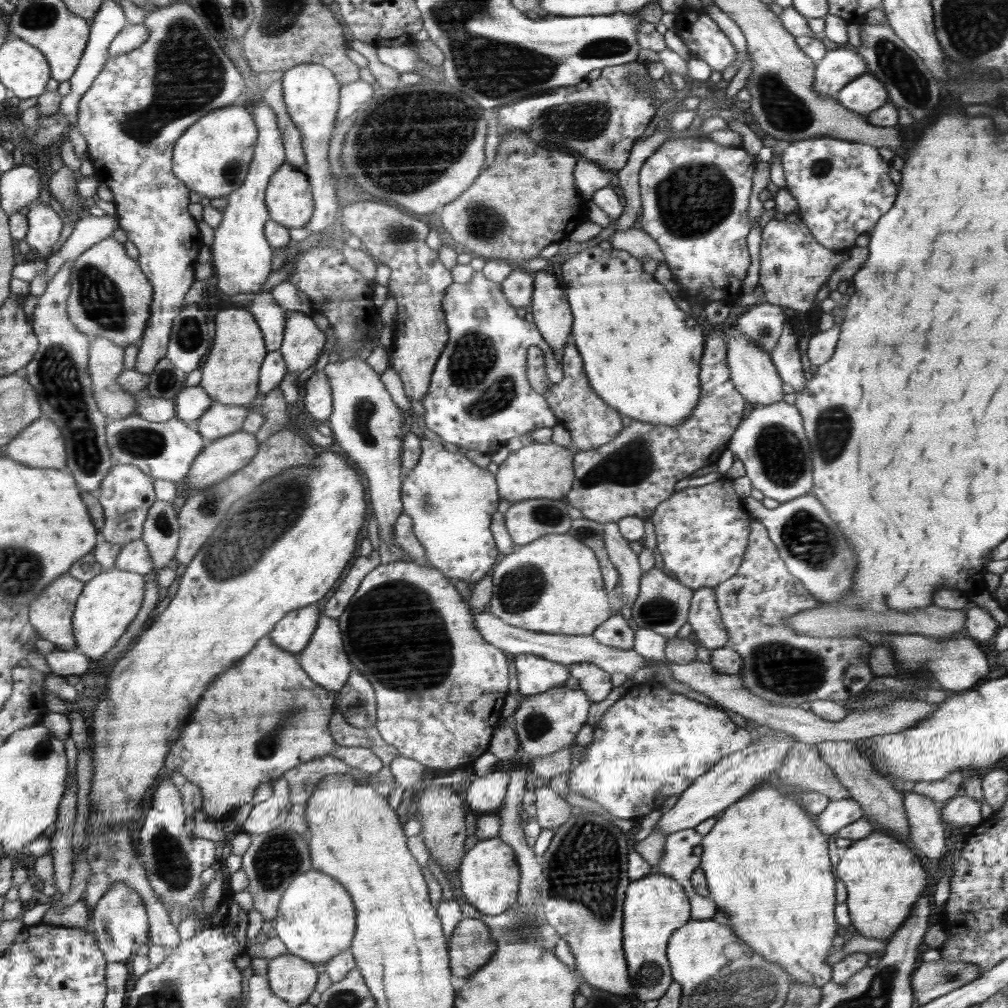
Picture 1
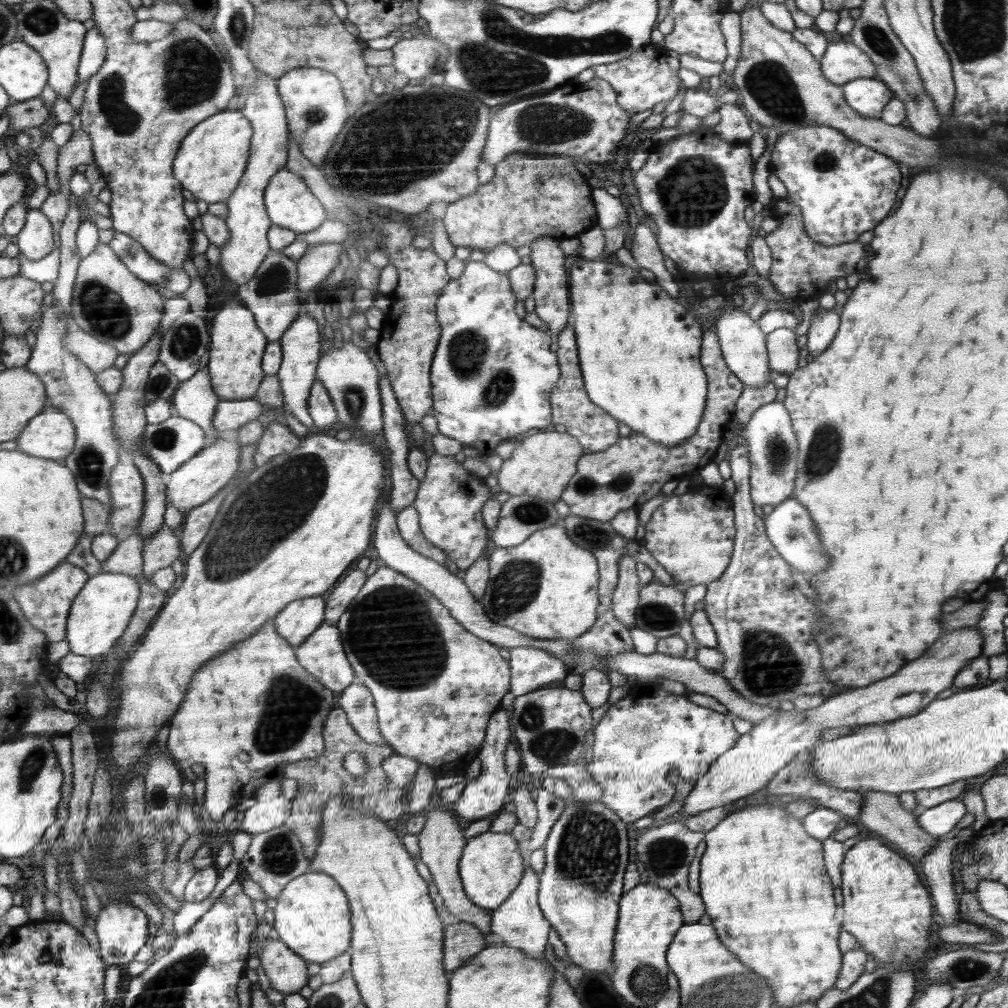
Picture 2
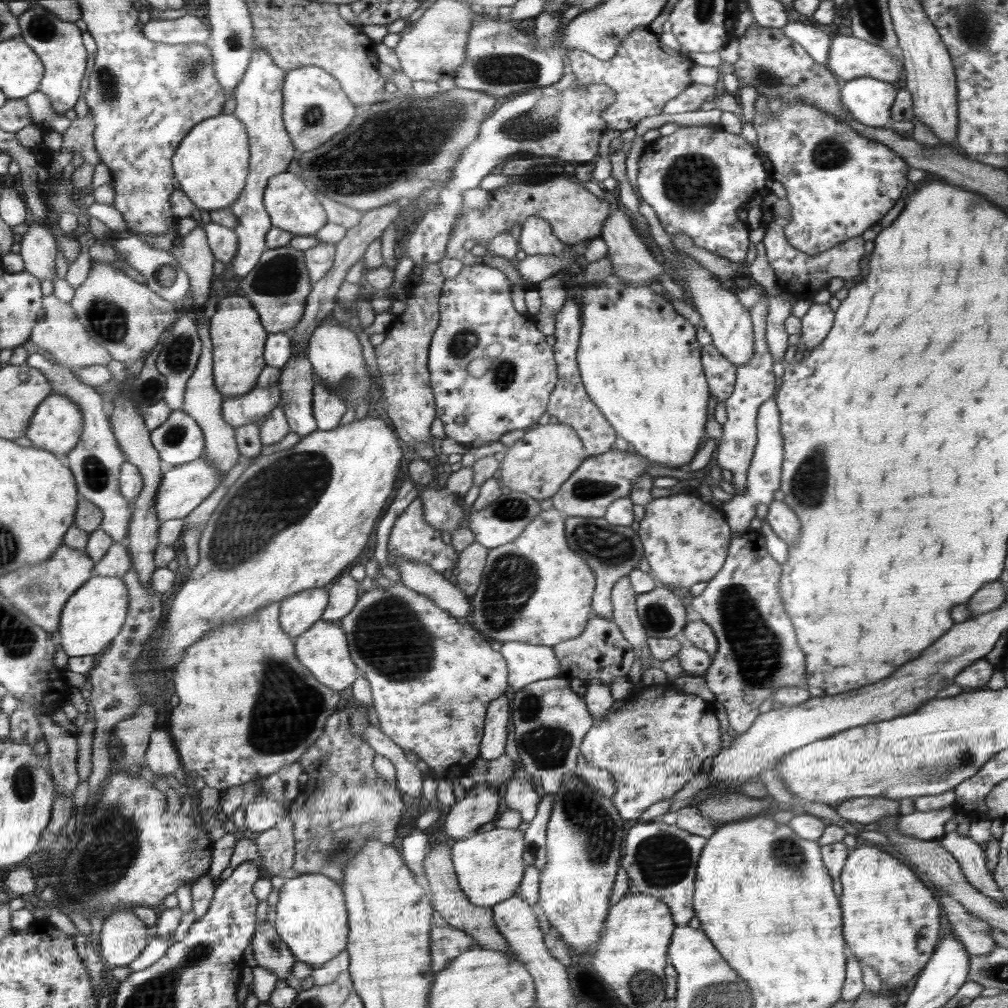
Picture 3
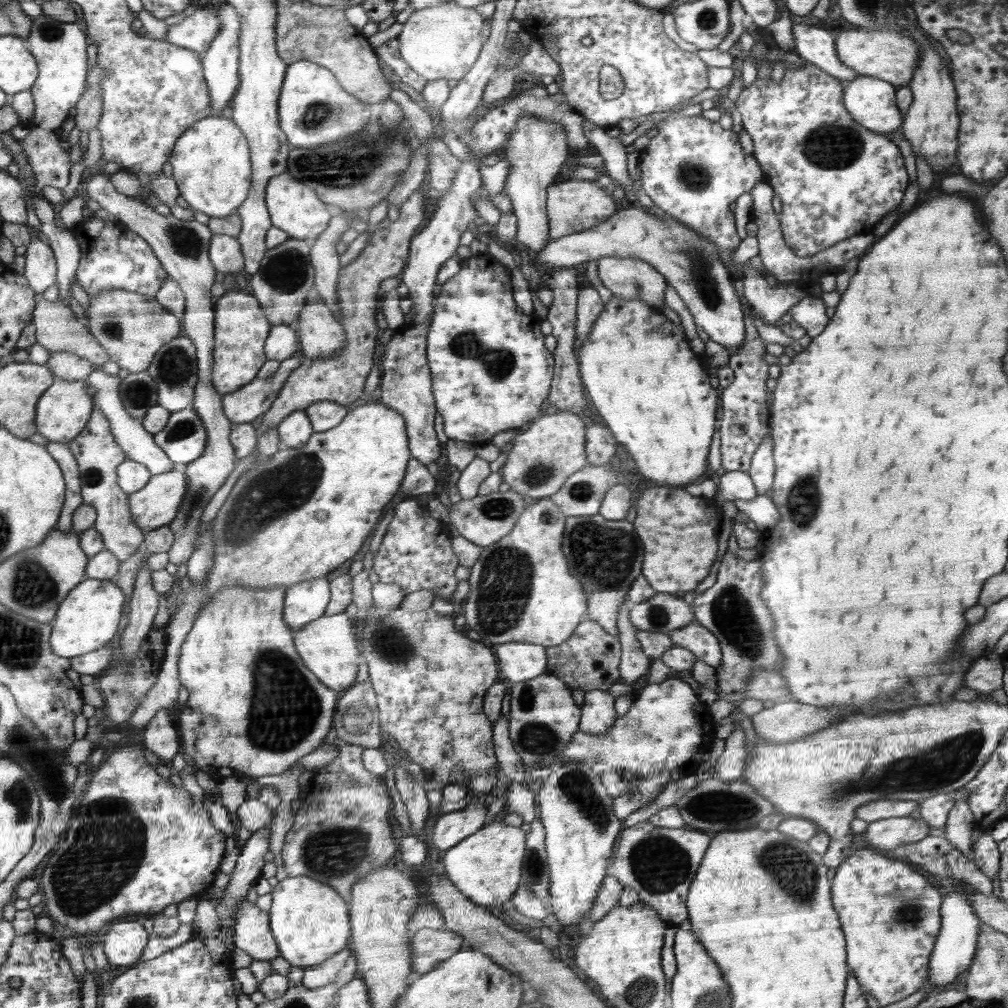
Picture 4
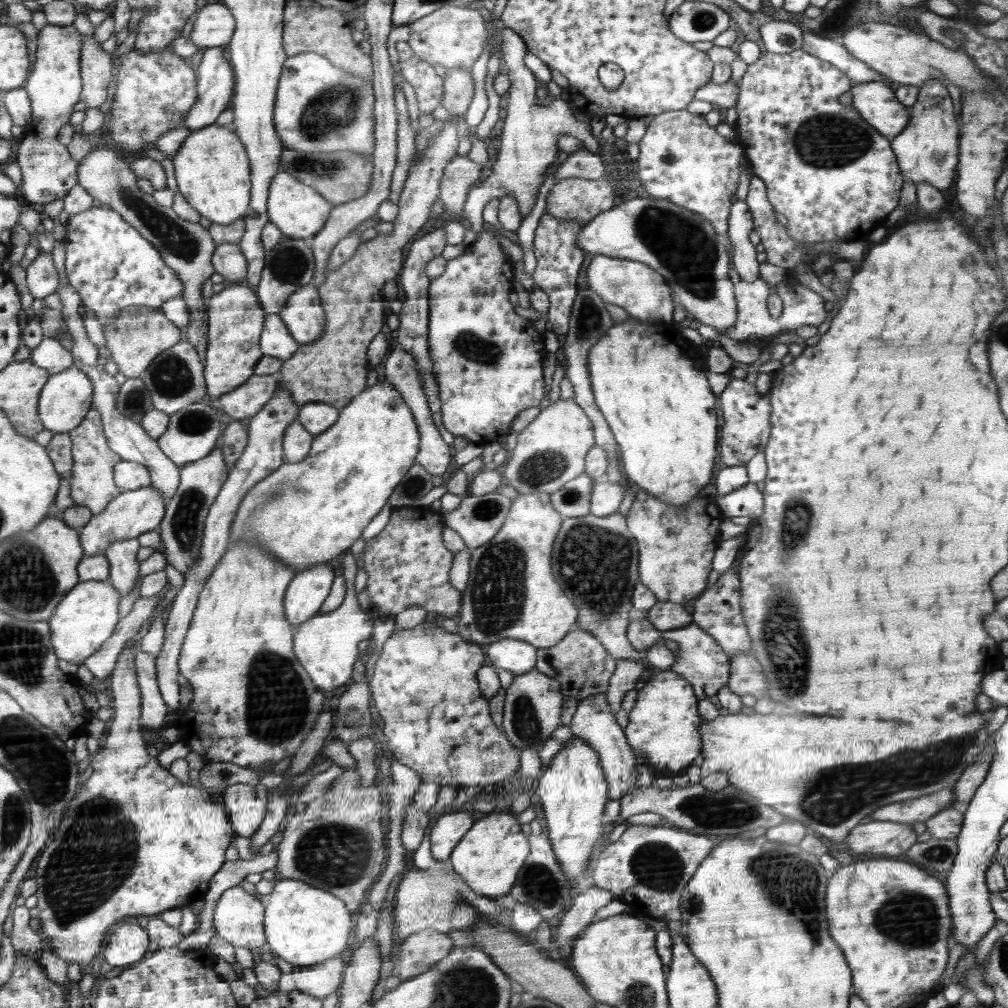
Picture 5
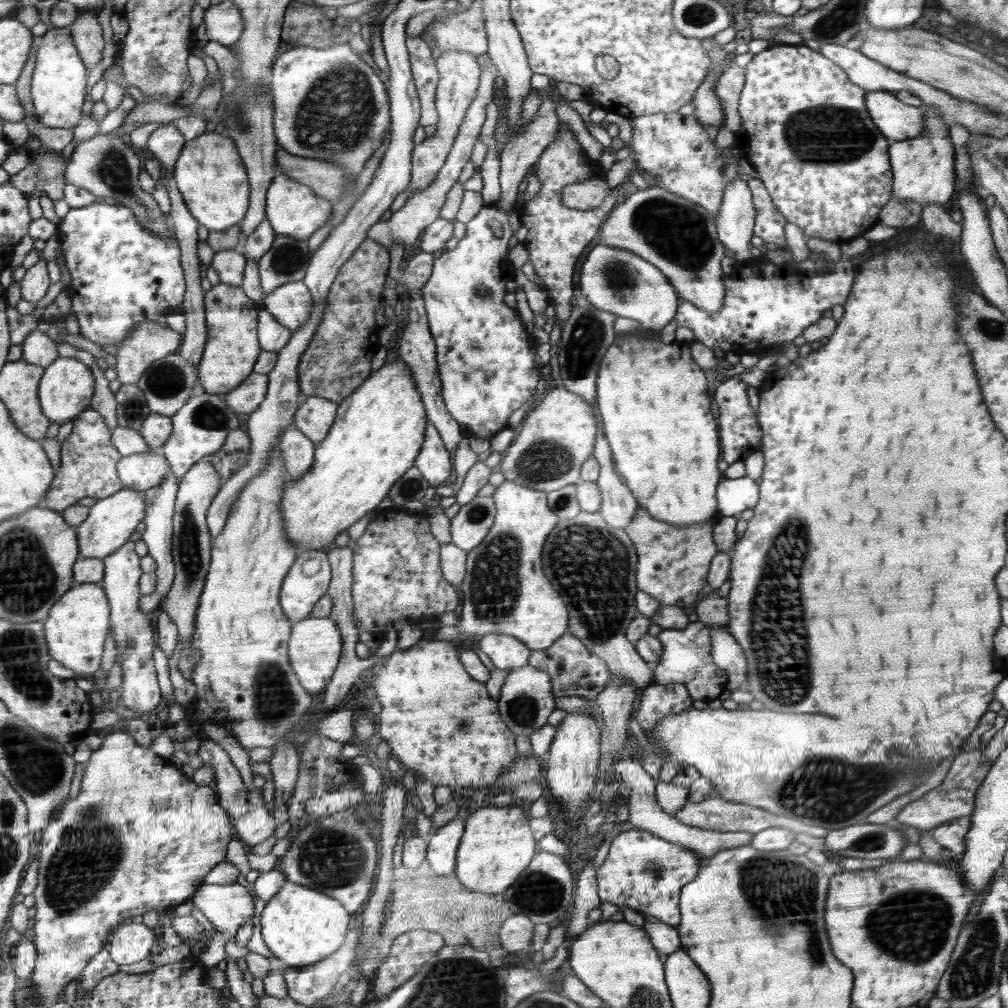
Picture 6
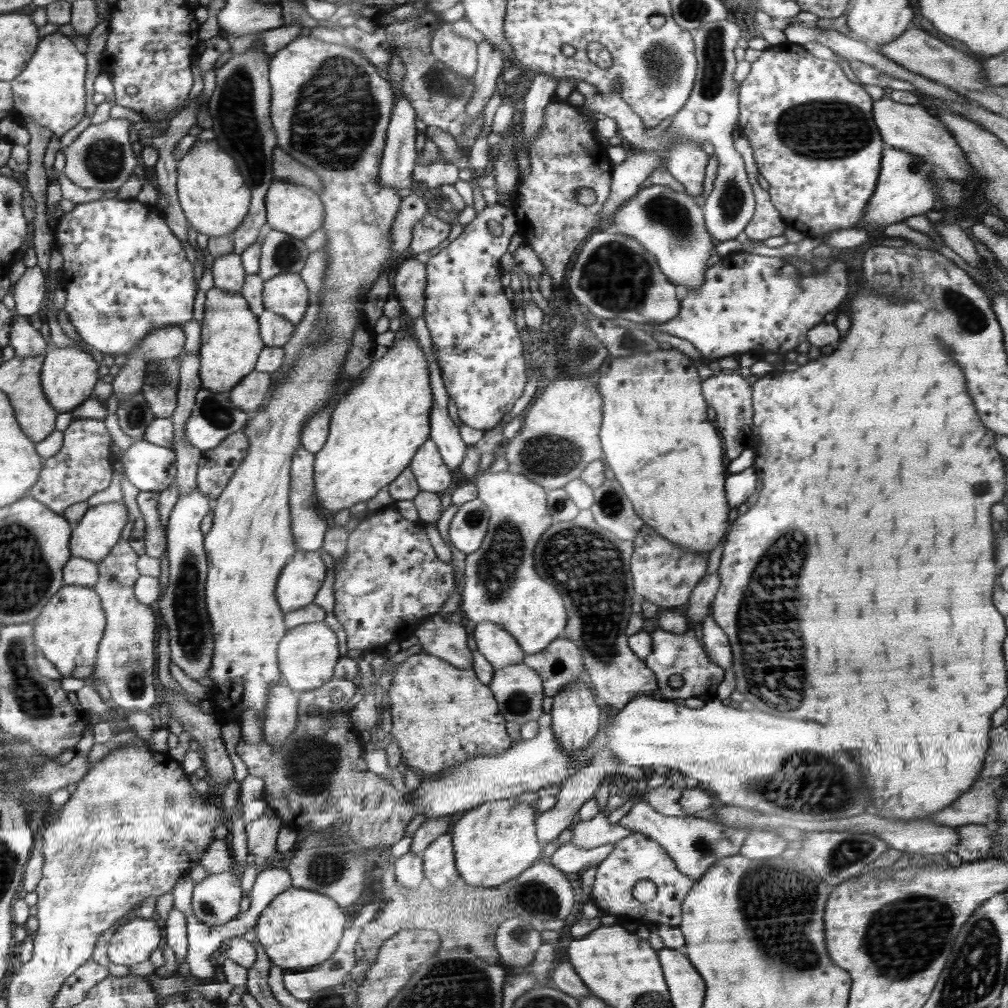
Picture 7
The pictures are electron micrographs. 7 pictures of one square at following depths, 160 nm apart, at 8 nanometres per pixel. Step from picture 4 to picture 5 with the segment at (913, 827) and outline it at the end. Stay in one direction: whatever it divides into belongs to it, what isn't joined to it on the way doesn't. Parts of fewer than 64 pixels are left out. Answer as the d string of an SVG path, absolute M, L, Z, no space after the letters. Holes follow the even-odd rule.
M873 821L854 827L845 842L856 857L894 858L916 844L917 836L910 823Z

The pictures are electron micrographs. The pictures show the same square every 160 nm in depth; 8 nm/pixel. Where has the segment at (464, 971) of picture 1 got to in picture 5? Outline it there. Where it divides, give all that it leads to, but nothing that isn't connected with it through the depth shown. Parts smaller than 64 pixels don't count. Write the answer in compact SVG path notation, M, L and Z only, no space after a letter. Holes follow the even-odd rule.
M432 928L415 932L404 940L393 974L402 981L424 974L433 964L448 956L454 947L446 934Z

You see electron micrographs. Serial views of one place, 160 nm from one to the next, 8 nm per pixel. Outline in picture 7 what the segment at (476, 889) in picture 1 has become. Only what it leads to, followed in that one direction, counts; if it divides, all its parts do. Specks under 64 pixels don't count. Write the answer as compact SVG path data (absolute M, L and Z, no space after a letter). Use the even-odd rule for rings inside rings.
M515 797L490 801L464 813L452 828L457 871L461 872L460 875L464 882L474 887L500 887L502 884L508 884L512 879L516 879L524 870L530 868L542 852L542 848L538 844L539 840L536 840L536 820L534 808L528 806L526 802L516 801Z

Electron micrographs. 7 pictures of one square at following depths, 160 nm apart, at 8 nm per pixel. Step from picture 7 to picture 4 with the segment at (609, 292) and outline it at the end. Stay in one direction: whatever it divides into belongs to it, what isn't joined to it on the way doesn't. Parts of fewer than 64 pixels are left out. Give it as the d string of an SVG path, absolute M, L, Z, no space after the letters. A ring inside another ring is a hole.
M605 256L597 260L600 280L604 286L611 290L614 295L625 298L626 300L642 299L644 303L654 308L660 308L664 302L660 302L664 298L664 290L666 290L665 275L658 272L649 262L636 257L617 257Z

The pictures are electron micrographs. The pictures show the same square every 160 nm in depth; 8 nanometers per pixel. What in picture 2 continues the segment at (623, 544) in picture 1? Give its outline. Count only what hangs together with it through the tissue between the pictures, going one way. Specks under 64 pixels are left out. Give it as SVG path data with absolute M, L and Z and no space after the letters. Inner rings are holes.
M625 555L621 560L620 582L613 593L613 616L628 630L636 624L636 610L639 606L639 591L642 586L636 572L636 560Z

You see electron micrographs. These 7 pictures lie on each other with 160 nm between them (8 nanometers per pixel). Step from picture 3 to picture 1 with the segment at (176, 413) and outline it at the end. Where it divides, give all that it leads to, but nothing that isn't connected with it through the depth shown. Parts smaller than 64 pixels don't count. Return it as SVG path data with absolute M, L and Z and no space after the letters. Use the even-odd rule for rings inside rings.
M129 415L125 419L112 420L107 426L106 436L118 464L134 465L155 479L172 482L180 482L189 474L193 462L204 448L201 433L188 428L178 417L166 422L150 422L140 415Z

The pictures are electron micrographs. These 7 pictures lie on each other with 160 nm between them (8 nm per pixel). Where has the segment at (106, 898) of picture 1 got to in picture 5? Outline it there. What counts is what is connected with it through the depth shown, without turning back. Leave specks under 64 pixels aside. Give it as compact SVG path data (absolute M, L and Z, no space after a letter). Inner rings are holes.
M124 922L107 937L101 961L114 967L140 963L146 954L148 935L148 930L139 924Z

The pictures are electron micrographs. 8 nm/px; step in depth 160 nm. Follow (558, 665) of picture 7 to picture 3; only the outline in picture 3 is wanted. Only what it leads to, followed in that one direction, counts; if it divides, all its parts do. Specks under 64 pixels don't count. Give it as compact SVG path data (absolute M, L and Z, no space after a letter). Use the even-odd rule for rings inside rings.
M595 617L585 624L585 630L573 639L563 640L553 646L553 651L561 663L559 678L570 682L579 679L587 684L598 680L600 684L610 686L616 678L627 676L634 662L633 646L624 638L621 630L612 619Z

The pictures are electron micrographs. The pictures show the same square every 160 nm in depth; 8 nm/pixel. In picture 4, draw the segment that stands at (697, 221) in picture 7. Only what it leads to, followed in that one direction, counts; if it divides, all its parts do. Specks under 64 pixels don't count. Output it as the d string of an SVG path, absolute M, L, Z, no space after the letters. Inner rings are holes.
M652 208L622 209L594 228L551 239L541 251L533 255L535 264L544 271L550 266L566 268L582 262L597 261L605 256L641 258L665 275L670 286L685 302L696 325L708 334L712 342L722 344L731 353L736 352L746 336L742 320L744 314L738 306L740 300L732 288L728 270L720 262L720 246L668 214L664 217L654 217Z

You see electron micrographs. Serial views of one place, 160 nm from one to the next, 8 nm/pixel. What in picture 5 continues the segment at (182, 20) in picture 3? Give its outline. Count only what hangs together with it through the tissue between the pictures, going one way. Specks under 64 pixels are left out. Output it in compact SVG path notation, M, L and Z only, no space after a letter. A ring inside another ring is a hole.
M204 3L192 22L190 42L200 50L228 46L236 30L236 20L231 9L222 3Z

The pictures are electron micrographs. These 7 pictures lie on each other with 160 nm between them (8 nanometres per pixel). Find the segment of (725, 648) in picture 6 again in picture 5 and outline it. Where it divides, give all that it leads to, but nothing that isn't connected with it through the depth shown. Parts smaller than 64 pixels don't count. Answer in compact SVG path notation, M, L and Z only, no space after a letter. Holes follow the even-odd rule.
M739 652L730 658L730 683L726 686L740 697L745 694L756 698L766 697L768 682L754 654Z

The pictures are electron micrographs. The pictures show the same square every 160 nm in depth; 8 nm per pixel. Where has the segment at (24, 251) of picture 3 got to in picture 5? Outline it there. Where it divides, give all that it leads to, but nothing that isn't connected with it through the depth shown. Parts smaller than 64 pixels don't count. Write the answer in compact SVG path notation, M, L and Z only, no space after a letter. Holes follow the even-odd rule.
M41 251L25 270L27 285L34 299L41 299L56 292L59 279L52 264L52 253Z

